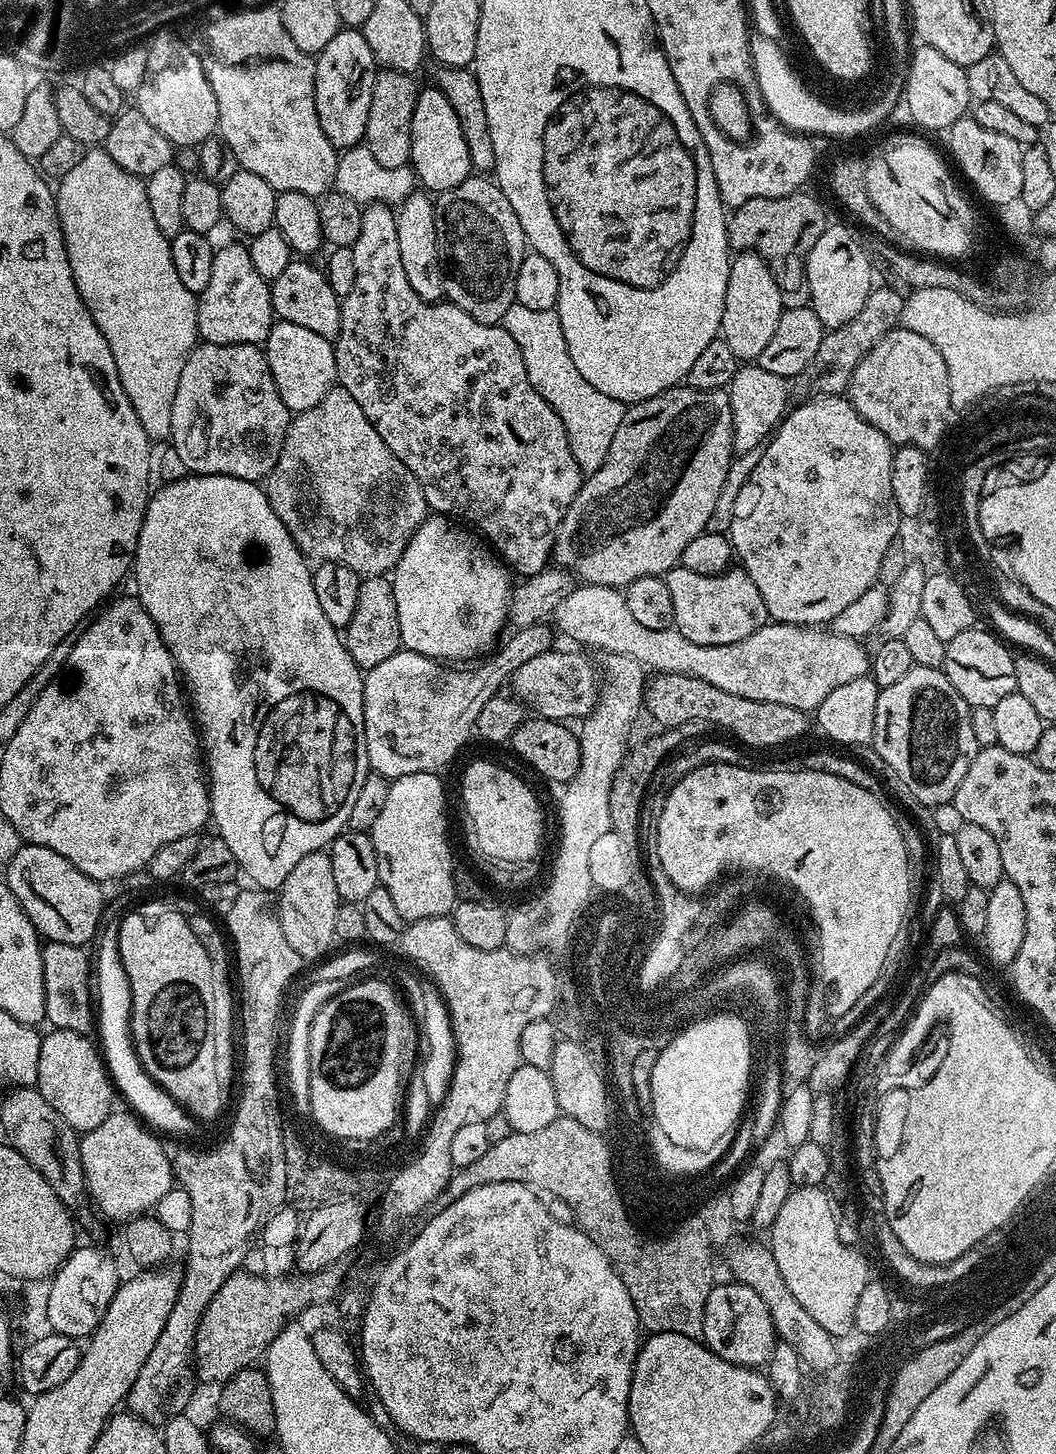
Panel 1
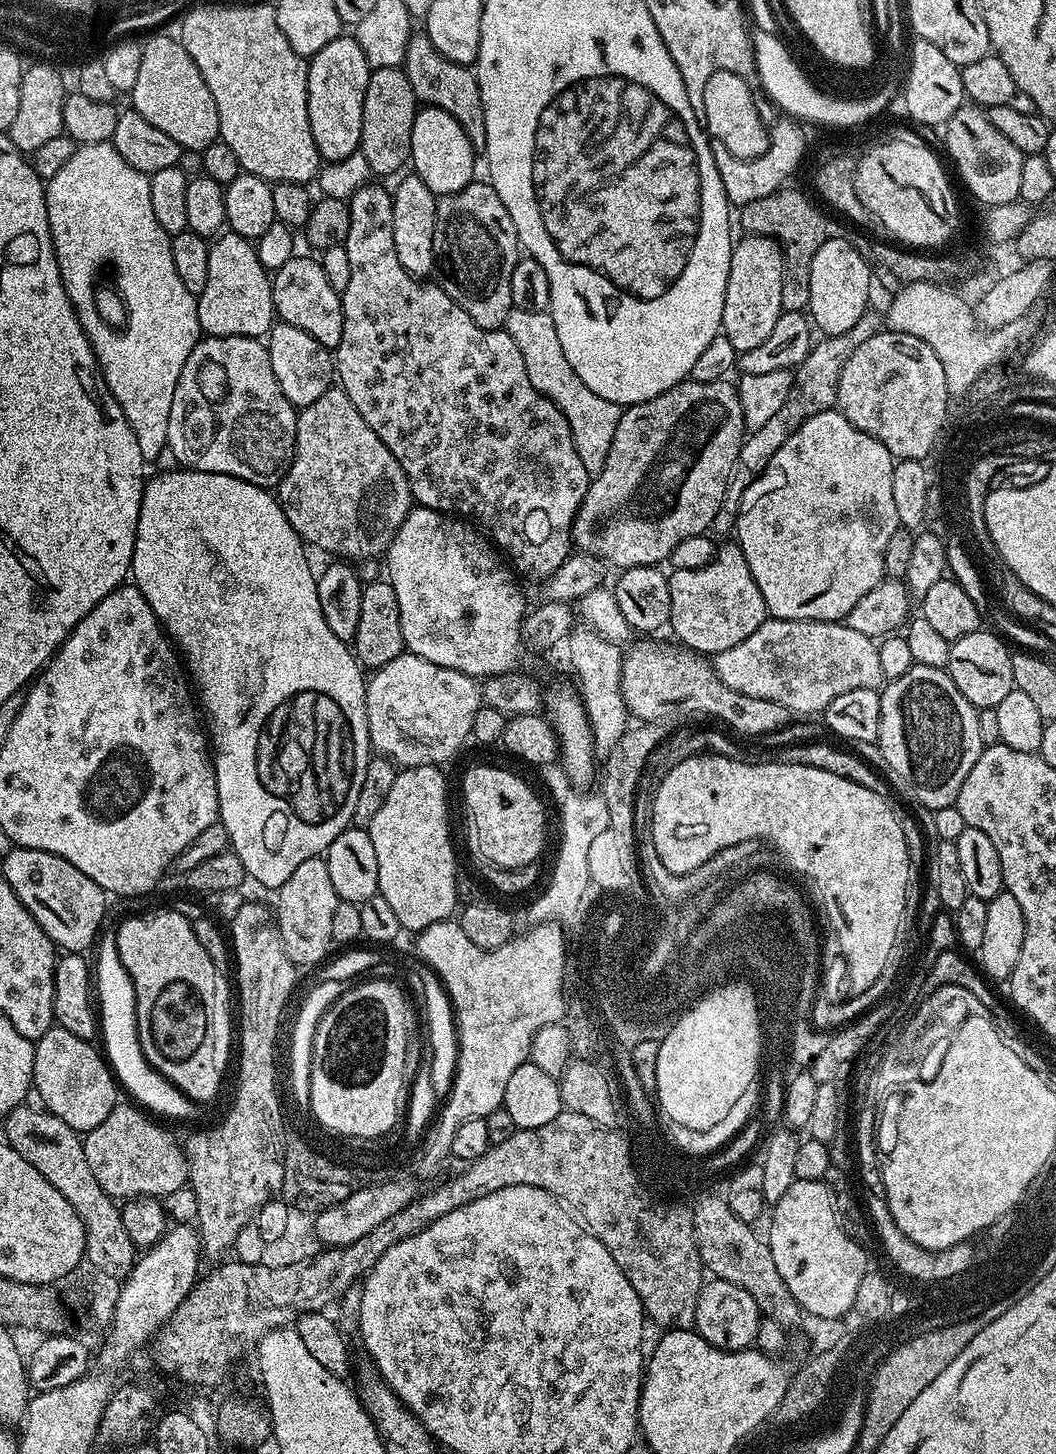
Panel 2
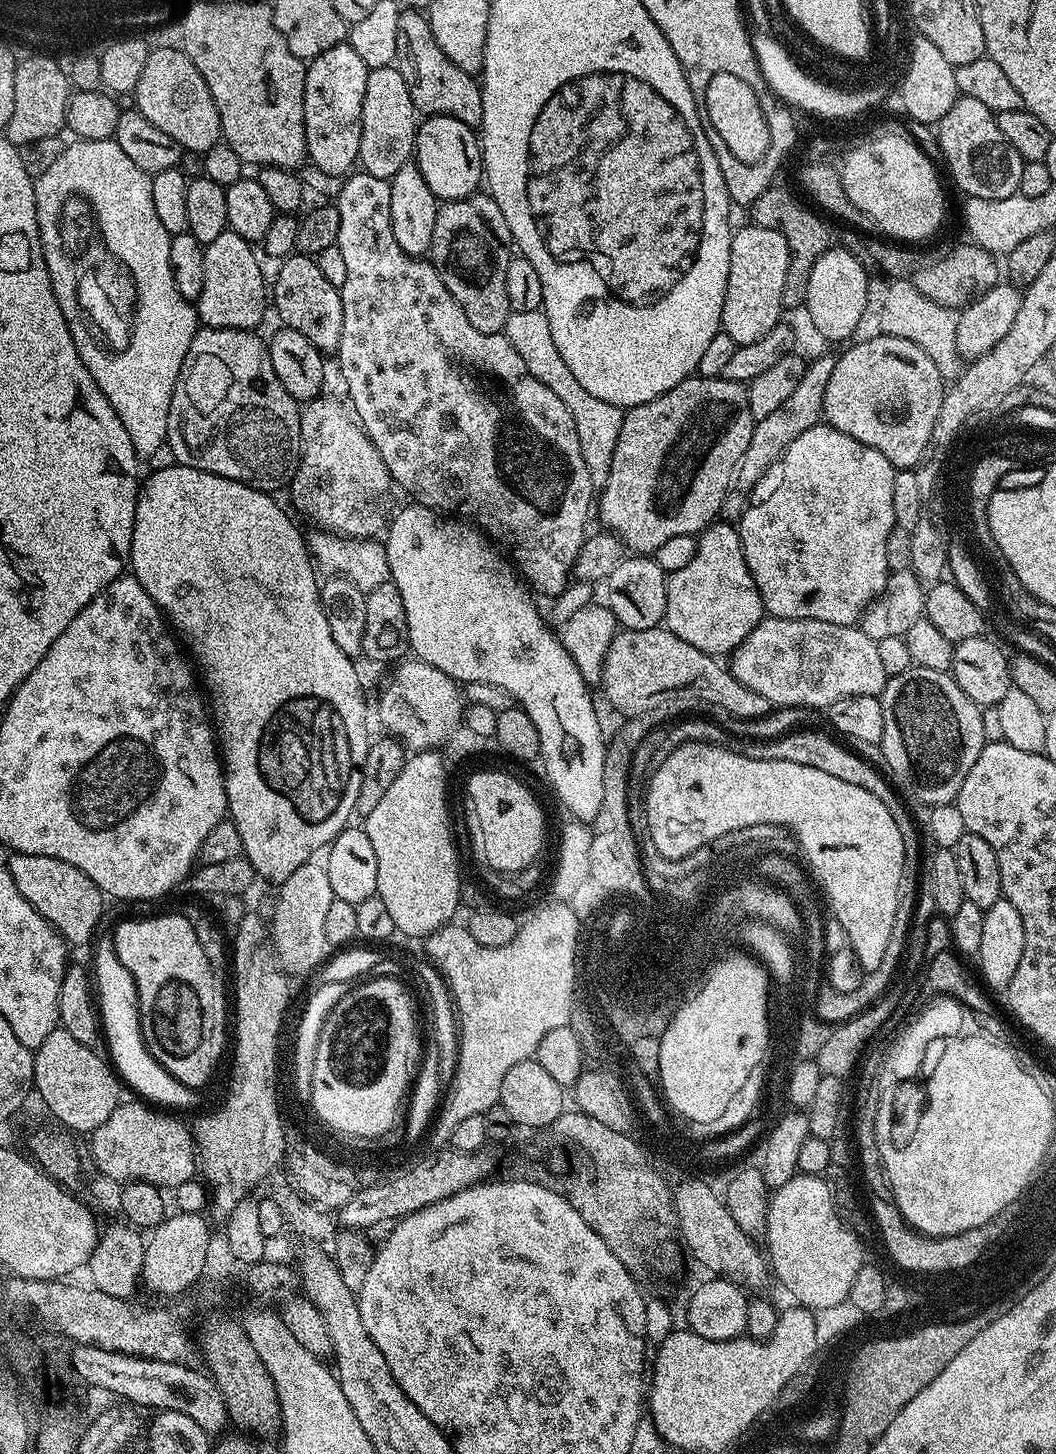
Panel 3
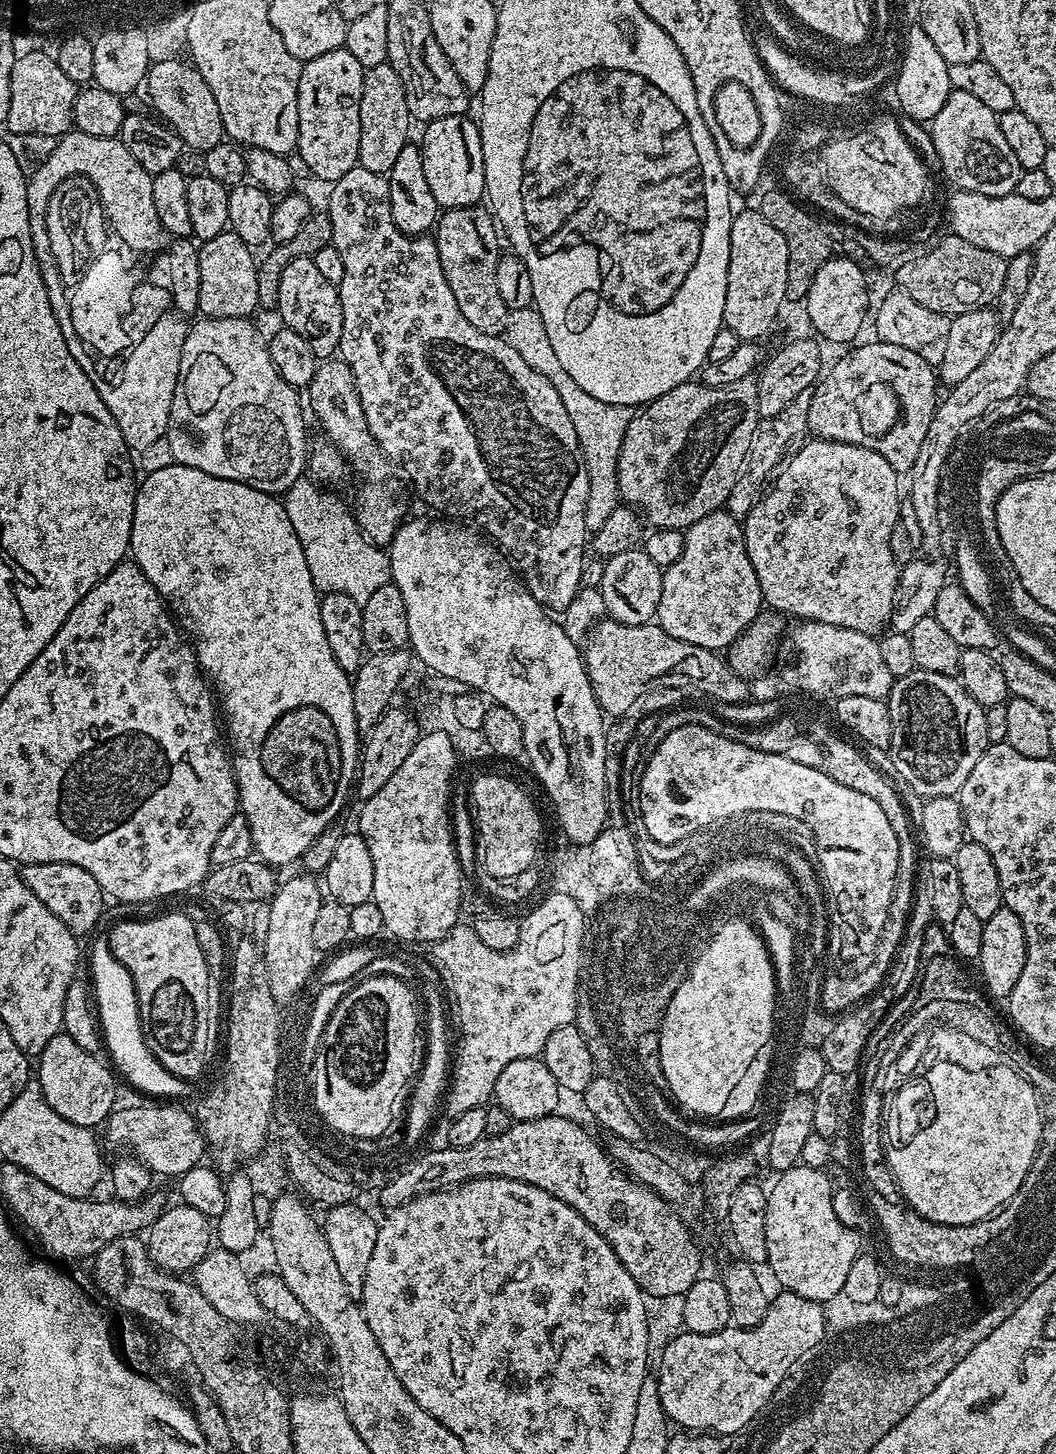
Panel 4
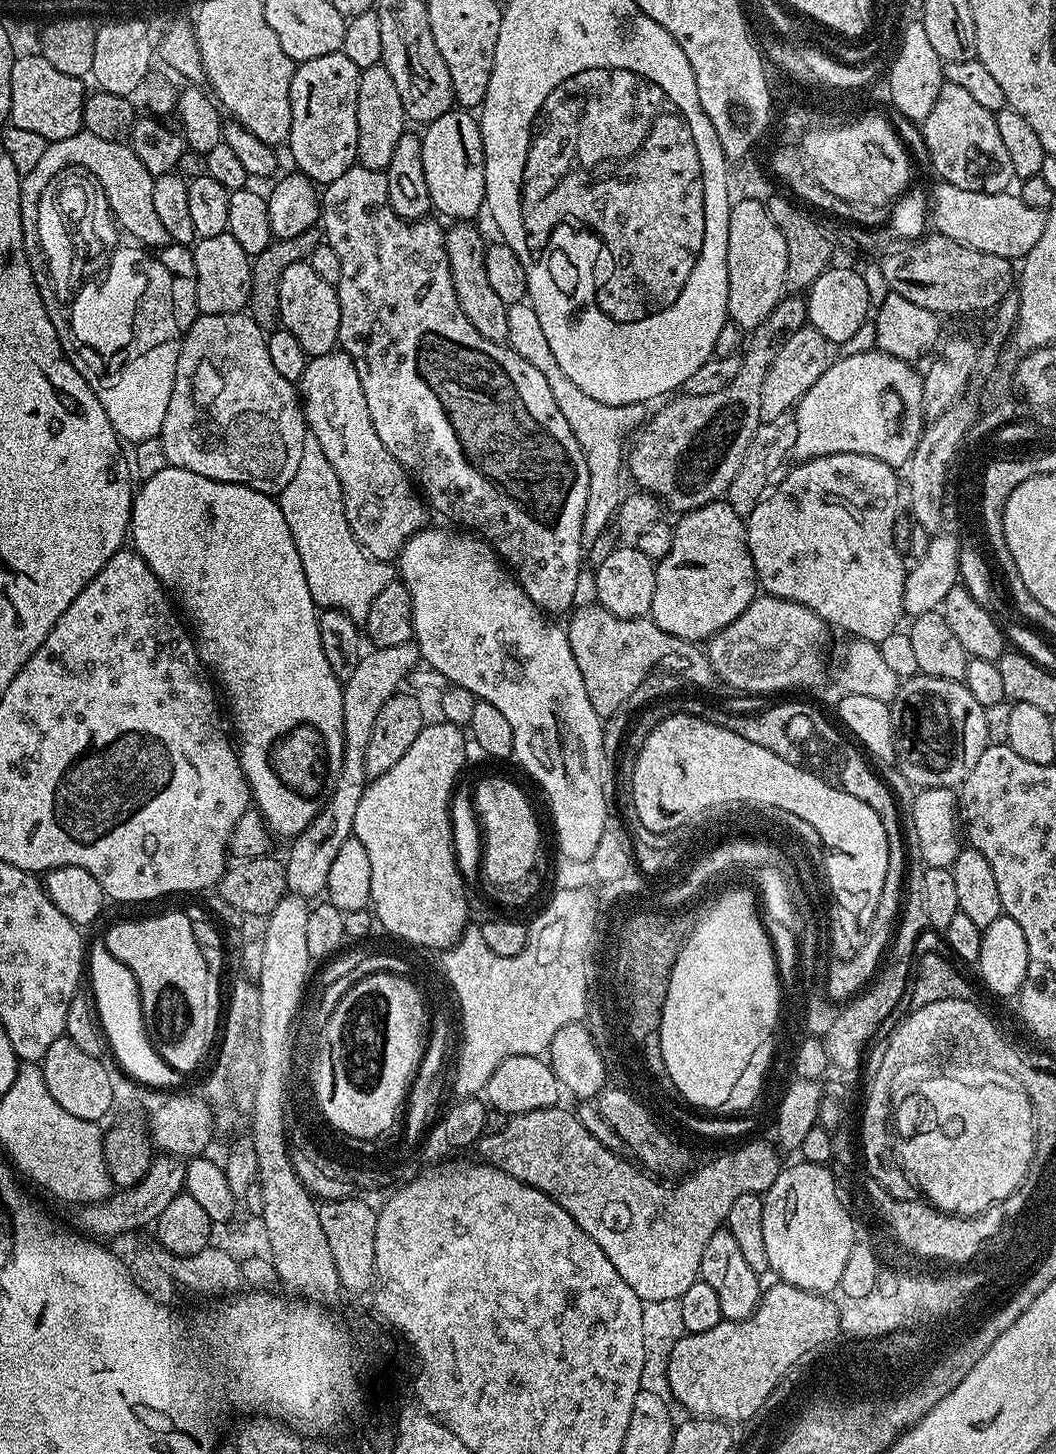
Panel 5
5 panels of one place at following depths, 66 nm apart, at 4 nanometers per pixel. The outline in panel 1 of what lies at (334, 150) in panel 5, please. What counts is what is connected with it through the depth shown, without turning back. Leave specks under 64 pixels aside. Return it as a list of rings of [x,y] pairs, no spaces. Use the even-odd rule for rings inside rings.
[[[341,27],[340,32],[334,34],[330,42],[326,42],[315,61],[314,102],[318,110],[318,122],[322,122],[326,138],[330,138],[330,142],[338,150],[355,148],[364,140],[370,114],[370,94],[374,90],[378,71],[376,59],[370,50],[370,42],[366,42],[359,27]]]

